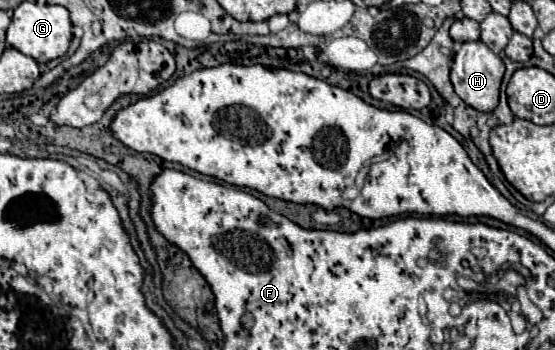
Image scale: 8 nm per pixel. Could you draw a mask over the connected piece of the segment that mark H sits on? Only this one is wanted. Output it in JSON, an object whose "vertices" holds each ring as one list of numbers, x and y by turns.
{"vertices":[[464,42,452,60,452,84,456,94,478,112,492,112,498,106,500,82,504,76,504,62,484,42]]}

